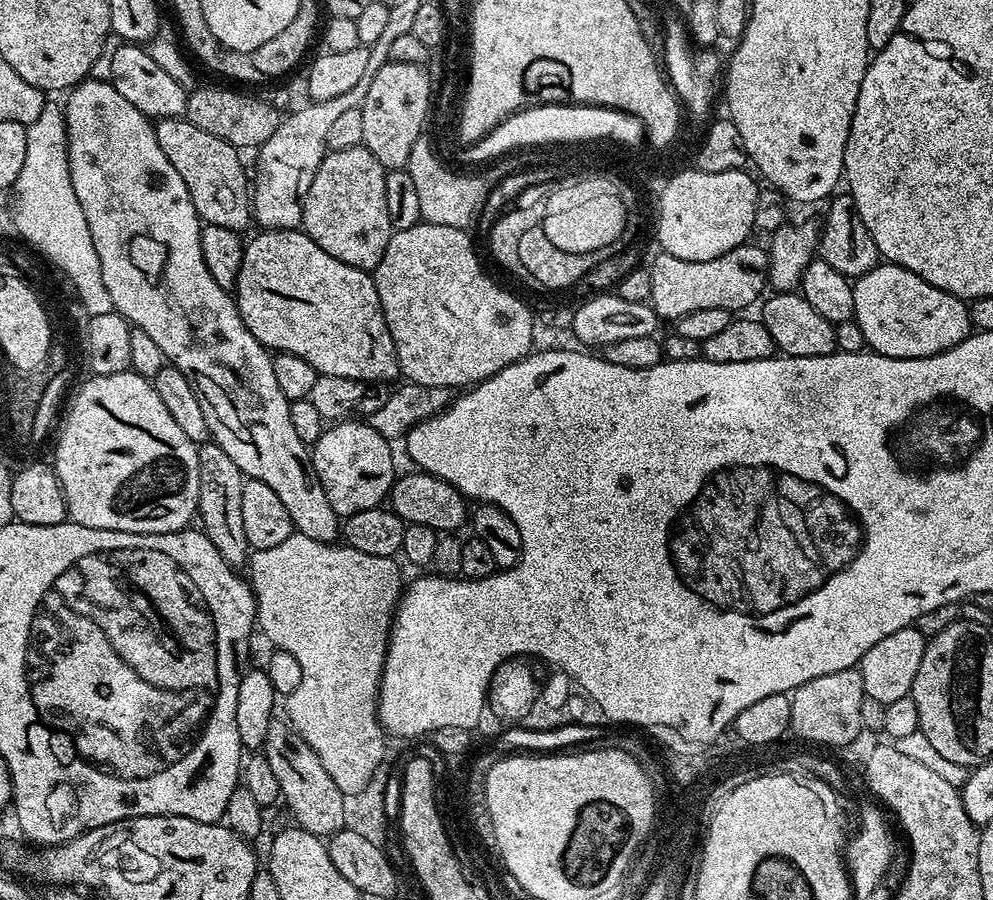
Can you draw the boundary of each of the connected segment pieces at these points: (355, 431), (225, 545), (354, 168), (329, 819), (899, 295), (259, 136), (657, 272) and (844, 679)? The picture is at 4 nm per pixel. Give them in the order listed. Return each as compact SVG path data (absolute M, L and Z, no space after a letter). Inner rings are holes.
M345 418L331 426L325 427L315 444L311 445L312 465L316 471L318 482L322 482L322 490L326 490L326 498L330 498L330 506L334 506L337 517L347 518L358 514L358 510L370 510L381 507L389 499L392 486L398 479L396 460L392 457L393 445L370 422L364 424L360 418Z
M205 442L197 449L199 454L199 502L197 513L202 520L202 530L226 562L235 568L242 567L249 561L250 549L246 542L246 532L242 519L242 486L245 482L243 473L231 460L230 456L214 442Z
M363 146L355 148L338 149L329 151L324 157L324 161L318 166L318 170L313 172L312 180L308 183L308 193L304 195L304 223L302 230L314 242L318 242L318 246L322 246L322 250L326 250L326 254L338 258L338 262L346 262L355 268L365 270L374 270L378 266L378 262L382 258L382 254L386 254L386 246L390 242L394 229L390 226L390 213L386 210L386 169L378 162L378 158L374 158L374 154L370 154L370 150Z
M285 719L272 720L262 754L273 767L273 773L277 775L281 799L290 808L297 827L323 840L345 828L344 792L340 791L334 778L328 774L317 752Z
M881 262L866 274L855 277L854 319L862 330L864 343L879 356L890 358L926 358L958 346L973 331L972 320L968 316L969 305L938 286L930 286L926 278L918 278L910 270L897 264Z
M202 84L189 93L185 117L200 130L209 131L214 137L230 142L235 148L256 150L274 134L280 125L282 114L270 104L262 102L259 95L252 96L236 90L212 88Z
M745 242L734 250L726 250L726 254L710 258L710 262L686 262L686 258L674 258L674 254L661 251L648 268L652 287L650 303L657 317L674 322L693 310L710 310L710 306L736 314L739 308L755 305L765 295L764 288L768 284L768 253L752 243Z
M859 667L834 670L834 674L822 674L822 678L810 678L810 682L793 688L790 695L790 720L795 720L796 728L800 729L801 741L840 748L843 744L854 743L862 733L862 702L866 697Z

